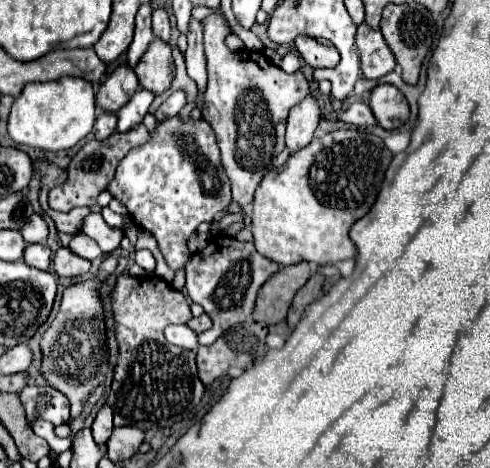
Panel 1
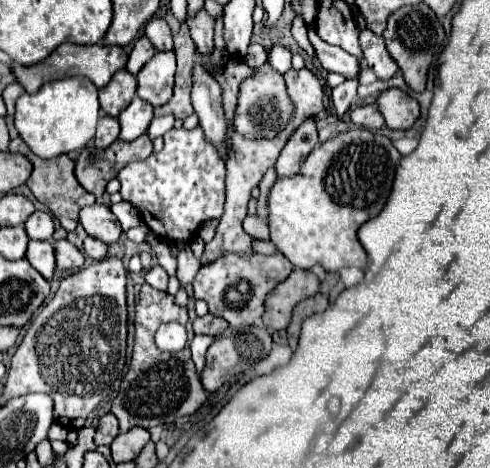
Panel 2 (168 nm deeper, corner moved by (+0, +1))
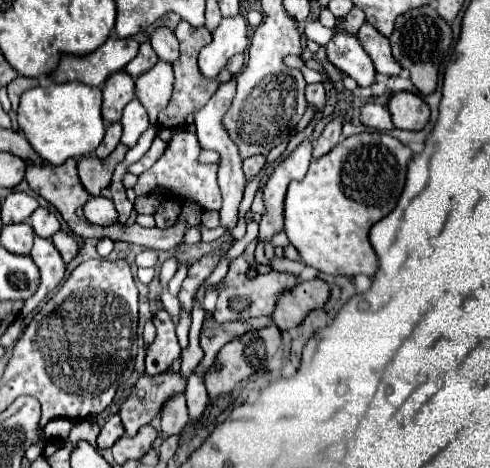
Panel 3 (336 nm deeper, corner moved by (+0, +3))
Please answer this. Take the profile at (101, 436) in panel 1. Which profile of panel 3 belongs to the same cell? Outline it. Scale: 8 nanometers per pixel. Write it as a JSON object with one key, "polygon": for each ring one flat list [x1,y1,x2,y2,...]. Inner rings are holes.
{"polygon":[[112,415,112,417,104,423,104,427,102,427,100,435,98,435,98,449,108,449,108,447,112,447,122,435,124,435,124,425,122,425,122,421,120,421,120,415]]}

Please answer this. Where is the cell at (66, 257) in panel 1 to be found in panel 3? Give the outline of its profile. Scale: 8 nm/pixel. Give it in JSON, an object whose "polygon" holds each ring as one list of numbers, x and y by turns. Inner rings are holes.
{"polygon":[[58,231,58,233,52,237,52,243,56,245,56,249,60,251,60,255,62,255,62,259,64,259,66,263,70,263,70,261,78,255,78,241,76,241,72,235,64,233,64,231]]}

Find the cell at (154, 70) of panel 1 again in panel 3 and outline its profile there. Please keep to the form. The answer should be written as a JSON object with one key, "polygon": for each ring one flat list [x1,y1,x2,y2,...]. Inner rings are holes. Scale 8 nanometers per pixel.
{"polygon":[[158,61,154,69,136,79,136,97,146,107,150,115,150,125,154,127,158,113,168,105,172,97,172,83,174,83,172,65,164,61]]}

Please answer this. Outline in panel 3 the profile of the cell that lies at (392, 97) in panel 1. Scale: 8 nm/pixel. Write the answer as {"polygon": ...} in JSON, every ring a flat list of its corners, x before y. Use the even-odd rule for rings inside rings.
{"polygon":[[408,91,394,93,394,97,388,103,388,109,398,129,420,131,430,119,430,109,422,101,422,97,416,93,408,93]]}

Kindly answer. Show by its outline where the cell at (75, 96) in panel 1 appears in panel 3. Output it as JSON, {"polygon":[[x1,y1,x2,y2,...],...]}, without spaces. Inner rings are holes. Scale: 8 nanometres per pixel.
{"polygon":[[78,81,46,83,20,97,18,125,32,149,50,165,62,165,70,157,84,157,96,151,104,139,104,119,100,115,102,91]]}

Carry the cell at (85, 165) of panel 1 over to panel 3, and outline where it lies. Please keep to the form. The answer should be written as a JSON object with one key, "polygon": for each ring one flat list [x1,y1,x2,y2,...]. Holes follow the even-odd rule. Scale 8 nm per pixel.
{"polygon":[[120,143,114,149,114,153,106,159,98,159,98,157,80,159,78,161,78,177,80,177,80,183,84,185,84,189,90,195,100,195,100,191,110,185,114,167,126,157,126,153,128,153,128,147]]}

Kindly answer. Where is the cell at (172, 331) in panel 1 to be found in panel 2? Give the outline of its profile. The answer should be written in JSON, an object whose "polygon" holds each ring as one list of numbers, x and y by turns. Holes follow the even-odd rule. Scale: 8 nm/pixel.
{"polygon":[[164,323,156,331,156,343,162,351,180,351,186,347,186,327,180,323]]}

